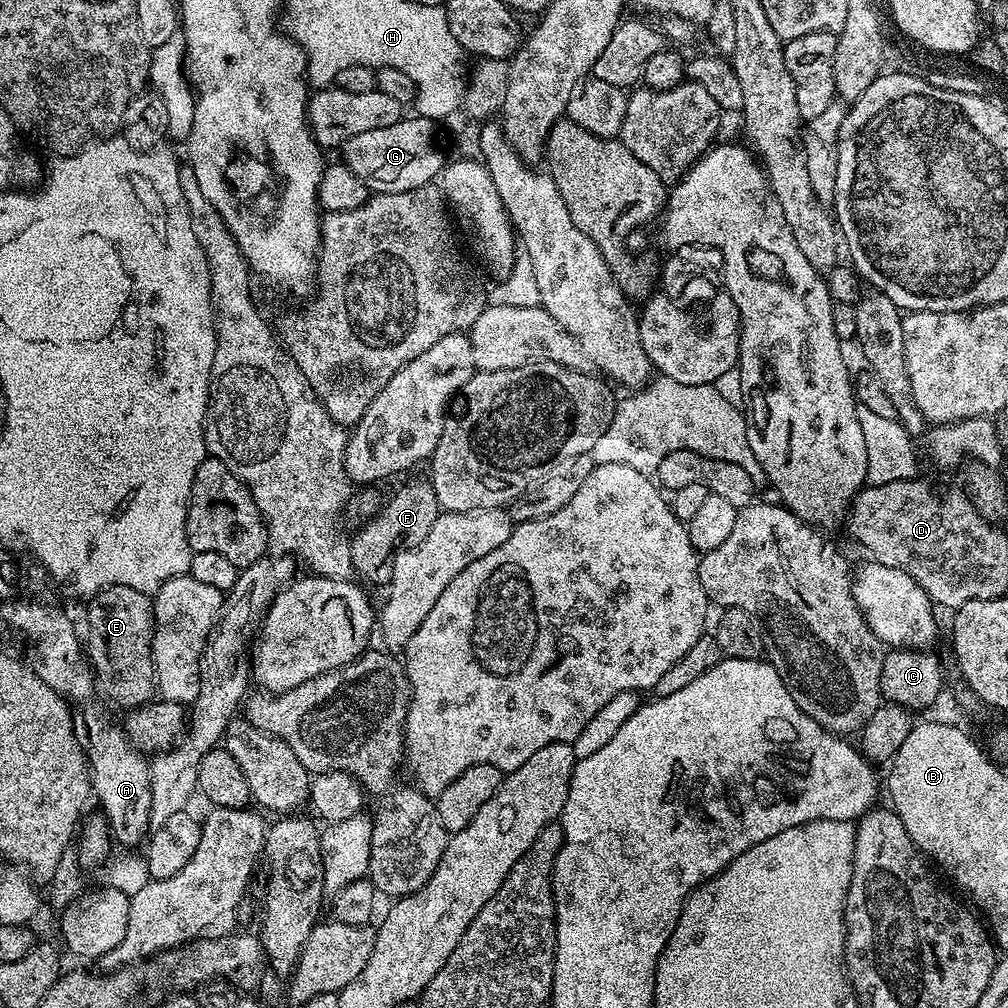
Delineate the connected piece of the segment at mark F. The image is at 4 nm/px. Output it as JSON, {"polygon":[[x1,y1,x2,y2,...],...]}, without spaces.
{"polygon":[[412,480,409,484,404,484,389,500,385,499,381,503,379,512,367,521,368,524,356,537,351,537,350,547,352,550,352,571,361,581,373,580,380,586,387,585,389,578,394,574,394,558,402,550,411,548,412,545,422,542,426,534,430,534,430,526,434,526,436,517,440,515,442,509,436,500,436,495,432,489,431,483,424,482,419,484,418,481]]}

